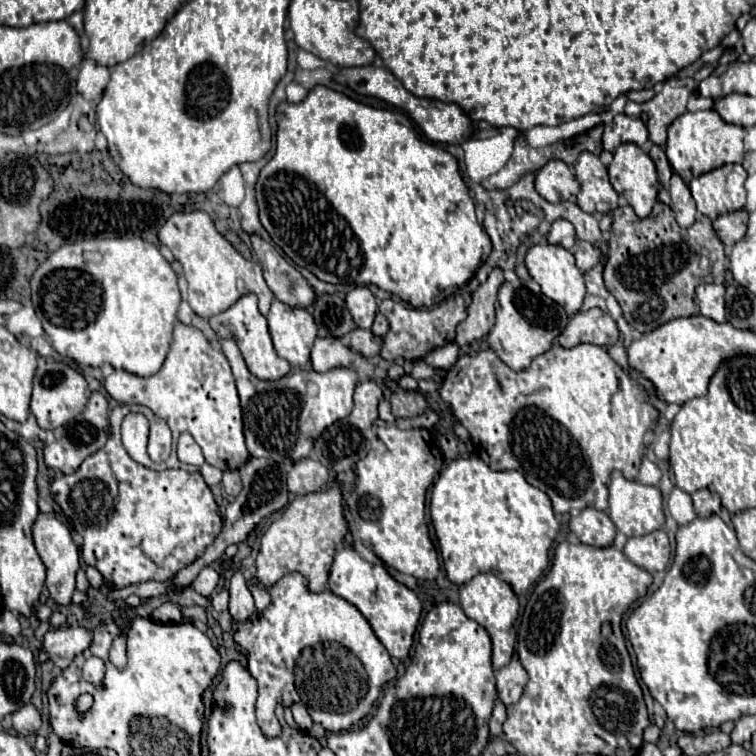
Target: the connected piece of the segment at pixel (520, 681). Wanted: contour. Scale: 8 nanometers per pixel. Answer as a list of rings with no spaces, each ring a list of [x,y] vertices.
[[[513,656],[509,666],[495,672],[495,678],[497,678],[497,700],[503,702],[505,706],[519,702],[525,682],[527,682],[527,674],[525,674],[519,658]]]

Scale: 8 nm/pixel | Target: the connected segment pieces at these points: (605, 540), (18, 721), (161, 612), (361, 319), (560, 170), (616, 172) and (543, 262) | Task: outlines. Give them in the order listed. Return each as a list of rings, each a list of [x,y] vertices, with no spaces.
[[[587,506],[577,516],[573,516],[569,528],[579,536],[583,544],[589,546],[611,546],[617,532],[609,514],[593,506]]]
[[[29,702],[21,706],[17,712],[13,712],[13,728],[21,736],[31,736],[41,728],[41,714],[39,710]]]
[[[165,602],[165,604],[159,606],[157,610],[153,610],[151,618],[153,618],[155,622],[165,622],[165,624],[169,624],[169,622],[181,622],[181,620],[183,620],[179,608],[177,608],[173,602]]]
[[[357,286],[345,296],[347,308],[359,328],[371,328],[377,314],[377,300],[367,286]]]
[[[549,160],[535,178],[537,192],[549,202],[569,200],[579,192],[579,182],[571,168],[561,160]]]
[[[621,144],[607,170],[615,192],[625,196],[639,218],[647,218],[657,202],[657,172],[653,160],[639,146]]]
[[[537,244],[533,248],[527,250],[525,254],[525,264],[529,268],[529,274],[533,276],[533,280],[541,286],[541,292],[555,300],[557,304],[561,304],[565,308],[567,314],[575,314],[581,310],[583,298],[587,294],[585,288],[585,278],[583,272],[575,266],[575,258],[569,250],[565,250],[563,246],[551,246],[551,244]]]

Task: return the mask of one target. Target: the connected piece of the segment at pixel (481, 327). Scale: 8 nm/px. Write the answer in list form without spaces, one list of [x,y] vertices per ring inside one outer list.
[[[495,268],[487,282],[483,282],[475,292],[473,292],[473,302],[467,308],[467,318],[457,324],[457,338],[455,342],[459,346],[467,346],[491,330],[495,322],[495,300],[497,300],[497,290],[503,284],[503,270]]]

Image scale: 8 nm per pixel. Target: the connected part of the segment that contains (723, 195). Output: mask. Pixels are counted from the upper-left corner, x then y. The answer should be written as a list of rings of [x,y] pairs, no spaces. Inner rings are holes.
[[[725,164],[699,178],[693,178],[689,188],[697,202],[697,210],[711,220],[721,214],[741,210],[745,206],[745,178],[747,172],[741,164]]]

